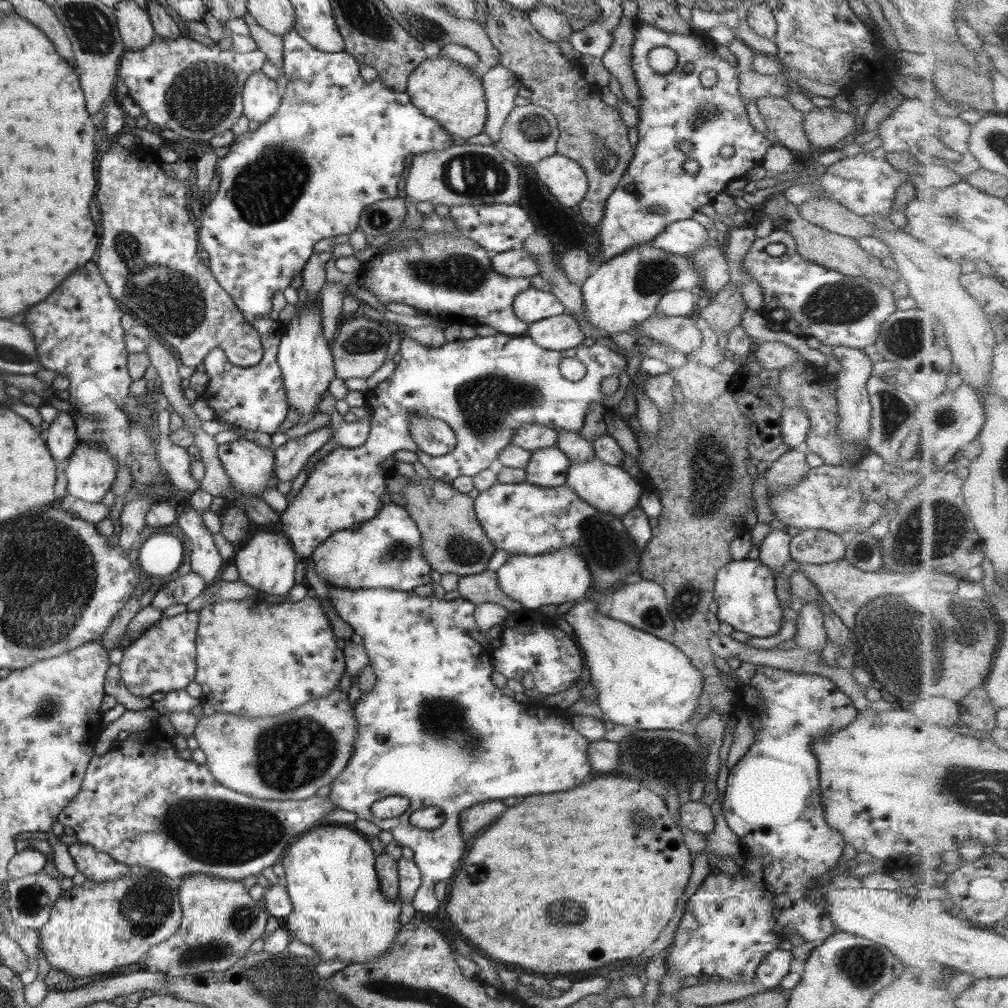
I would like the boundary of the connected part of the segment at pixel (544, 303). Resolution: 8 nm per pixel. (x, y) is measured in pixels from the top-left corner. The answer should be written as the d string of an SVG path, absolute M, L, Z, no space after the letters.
M533 286L522 290L514 298L512 307L516 317L529 326L534 322L559 316L565 312L565 306L556 298L556 295Z

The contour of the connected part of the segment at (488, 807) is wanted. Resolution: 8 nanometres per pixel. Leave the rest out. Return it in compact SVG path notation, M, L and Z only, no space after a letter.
M502 800L481 802L463 811L460 816L460 827L465 837L471 836L472 832L482 830L484 826L492 824L502 812L506 812L506 804Z

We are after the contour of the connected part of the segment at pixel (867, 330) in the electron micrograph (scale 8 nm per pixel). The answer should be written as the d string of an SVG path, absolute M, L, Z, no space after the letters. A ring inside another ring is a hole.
M772 230L765 238L756 238L750 252L744 256L742 267L758 281L764 304L761 315L768 321L782 325L784 332L799 337L814 337L831 347L863 350L874 345L880 337L882 324L901 307L903 294L866 277L851 277L806 260L796 252L792 234ZM768 244L784 244L786 252L779 257L766 253Z

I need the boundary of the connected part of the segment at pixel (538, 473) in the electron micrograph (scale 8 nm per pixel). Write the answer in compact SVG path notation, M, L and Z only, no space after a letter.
M557 446L540 448L532 452L532 457L525 469L525 481L542 488L556 488L566 482L571 461Z

